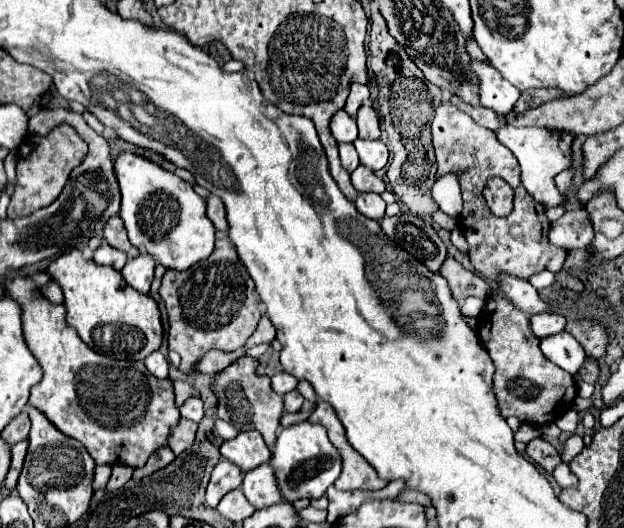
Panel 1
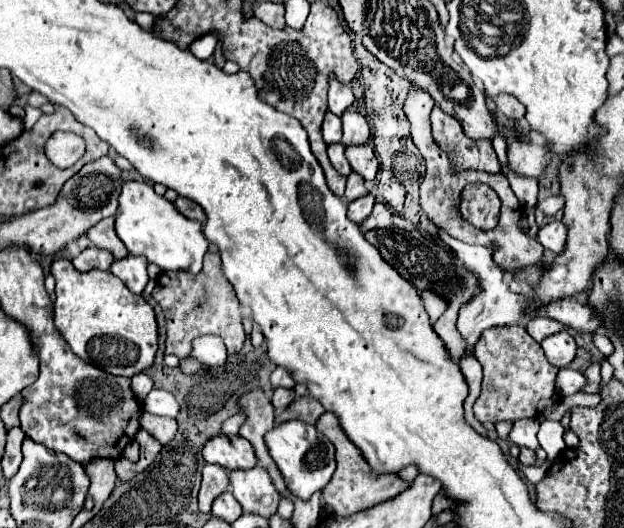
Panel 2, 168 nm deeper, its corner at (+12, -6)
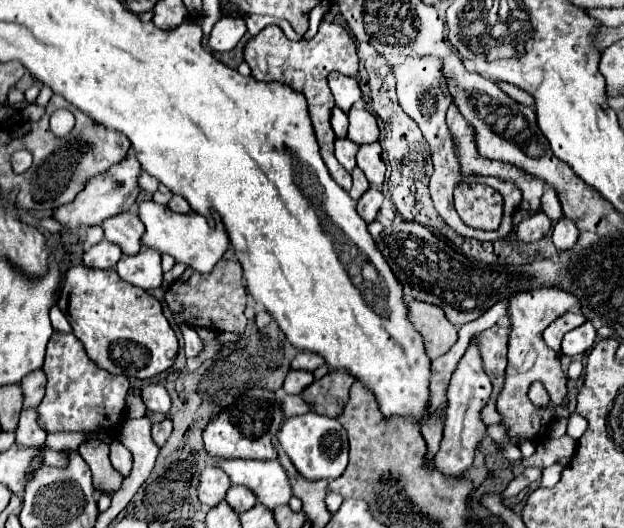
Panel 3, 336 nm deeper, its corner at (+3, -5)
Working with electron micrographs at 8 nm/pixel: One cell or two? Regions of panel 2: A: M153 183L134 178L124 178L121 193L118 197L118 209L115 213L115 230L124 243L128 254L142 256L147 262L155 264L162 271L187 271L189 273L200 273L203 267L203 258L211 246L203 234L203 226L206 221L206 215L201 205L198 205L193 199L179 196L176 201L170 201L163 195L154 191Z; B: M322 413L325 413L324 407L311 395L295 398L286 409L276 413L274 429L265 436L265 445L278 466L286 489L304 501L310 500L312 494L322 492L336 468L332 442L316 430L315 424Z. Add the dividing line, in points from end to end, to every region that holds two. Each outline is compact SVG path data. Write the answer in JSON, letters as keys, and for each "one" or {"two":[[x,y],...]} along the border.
{"A":{"two":[[173,201],[175,207],[182,214],[203,225]]},"B":{"two":[[276,423],[298,418],[314,425]]}}

